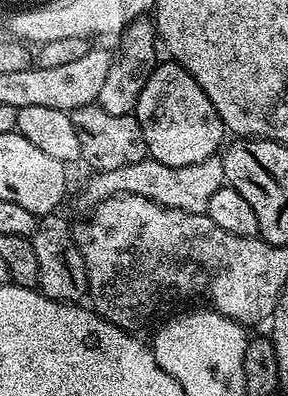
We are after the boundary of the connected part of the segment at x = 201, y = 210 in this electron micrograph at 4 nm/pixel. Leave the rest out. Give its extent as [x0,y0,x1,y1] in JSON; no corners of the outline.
[78,157,226,215]

